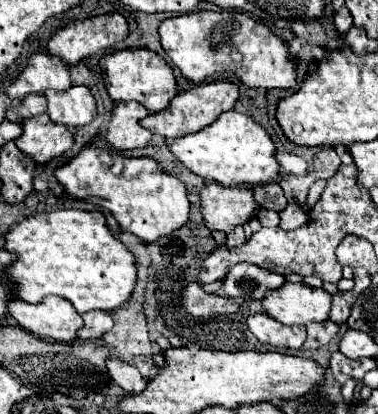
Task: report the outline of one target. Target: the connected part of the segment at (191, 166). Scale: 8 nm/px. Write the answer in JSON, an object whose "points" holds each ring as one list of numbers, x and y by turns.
{"points":[[227,111,211,127,175,139,169,149,195,175,227,187,253,187,279,179,279,163,275,159,277,147,271,135,263,125,239,111]]}

